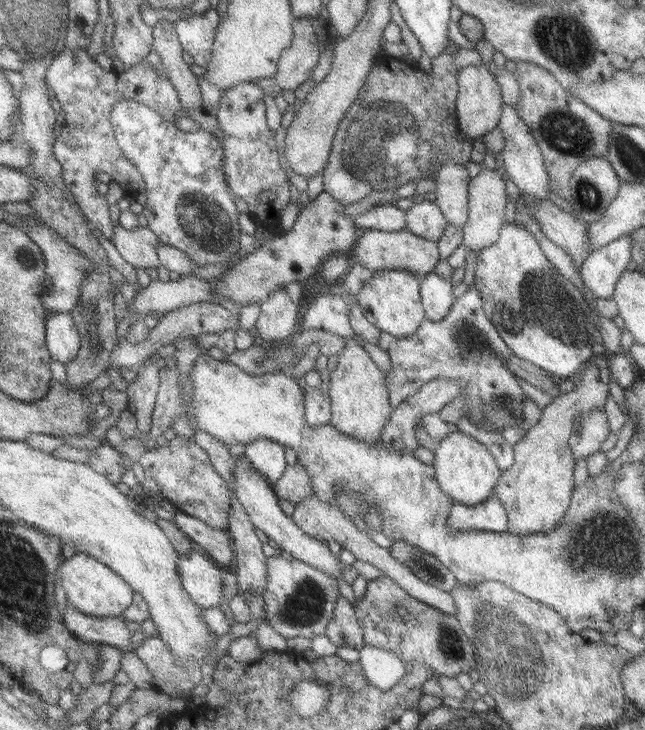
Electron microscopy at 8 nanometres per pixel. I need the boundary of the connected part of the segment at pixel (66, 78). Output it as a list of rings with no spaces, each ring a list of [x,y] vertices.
[[[69,49],[61,51],[58,58],[47,71],[46,83],[54,92],[56,100],[61,104],[65,115],[63,131],[56,139],[54,152],[63,169],[63,182],[73,192],[77,204],[80,206],[87,220],[91,220],[97,230],[101,230],[107,238],[113,238],[111,218],[107,200],[101,198],[97,192],[95,181],[99,177],[109,178],[119,183],[124,192],[131,192],[134,196],[146,192],[146,181],[139,168],[123,154],[110,124],[111,111],[115,103],[125,100],[139,101],[155,109],[167,121],[174,121],[175,115],[183,111],[182,101],[178,90],[164,72],[157,72],[144,63],[126,68],[123,72],[104,70],[87,52],[87,49]]]

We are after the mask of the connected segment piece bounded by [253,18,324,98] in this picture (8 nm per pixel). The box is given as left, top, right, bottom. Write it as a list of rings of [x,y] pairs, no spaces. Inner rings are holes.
[[[310,18],[298,19],[294,24],[294,42],[278,61],[275,77],[259,78],[253,80],[253,83],[261,85],[263,91],[274,98],[281,95],[283,90],[297,90],[301,84],[311,79],[313,68],[319,62],[324,42],[320,38],[319,43],[319,38]]]

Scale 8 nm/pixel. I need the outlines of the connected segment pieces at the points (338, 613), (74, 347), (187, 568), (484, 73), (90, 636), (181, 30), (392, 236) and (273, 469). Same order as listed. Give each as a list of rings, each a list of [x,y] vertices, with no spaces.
[[[340,594],[334,608],[333,619],[325,634],[337,646],[349,646],[349,648],[360,651],[366,645],[363,629],[356,615],[356,606],[347,602]]]
[[[54,313],[47,320],[46,342],[50,356],[67,365],[78,356],[82,339],[71,313]]]
[[[200,549],[179,558],[179,573],[189,597],[203,609],[218,608],[223,603],[223,568]]]
[[[467,65],[456,74],[456,99],[454,102],[454,114],[456,126],[460,133],[476,139],[485,136],[487,132],[497,127],[503,107],[499,86],[493,80],[492,74],[487,71],[487,66]]]
[[[69,603],[64,614],[64,623],[81,641],[107,644],[121,650],[131,644],[131,632],[123,617],[91,617]]]
[[[209,9],[197,16],[180,18],[175,23],[182,47],[199,66],[207,68],[221,19],[216,9]]]
[[[405,228],[395,232],[364,230],[351,253],[355,256],[356,263],[363,264],[367,270],[373,272],[404,270],[422,276],[431,272],[439,261],[435,242],[415,236]]]
[[[261,439],[246,445],[244,455],[259,474],[276,483],[288,468],[285,445]]]

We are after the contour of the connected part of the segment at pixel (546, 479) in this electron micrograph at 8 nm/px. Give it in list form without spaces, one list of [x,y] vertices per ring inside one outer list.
[[[596,356],[578,374],[575,387],[565,394],[553,398],[540,416],[512,446],[513,461],[493,487],[492,495],[501,502],[507,518],[505,532],[515,536],[539,534],[553,530],[563,516],[574,489],[572,471],[574,459],[569,452],[567,441],[571,434],[571,422],[575,416],[591,411],[604,411],[609,387],[609,374],[606,360]]]

